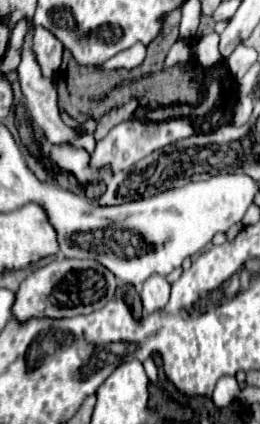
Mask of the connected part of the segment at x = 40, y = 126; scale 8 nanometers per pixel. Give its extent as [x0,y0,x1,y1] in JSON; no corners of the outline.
[18,31,94,153]

